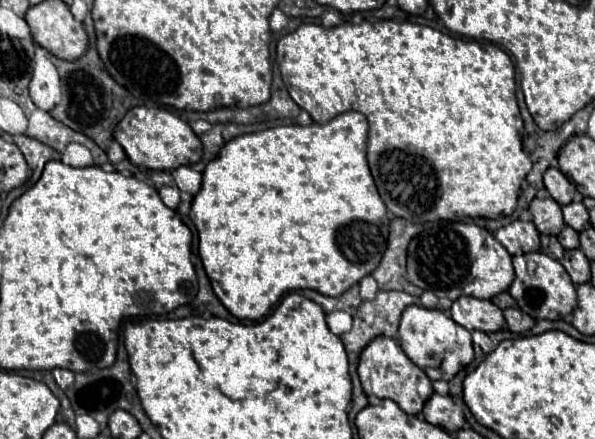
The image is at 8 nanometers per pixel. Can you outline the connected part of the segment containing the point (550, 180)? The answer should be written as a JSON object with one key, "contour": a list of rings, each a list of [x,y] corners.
{"contour":[[[548,168],[544,172],[544,186],[560,206],[570,204],[572,196],[576,194],[576,186],[558,168]]]}

